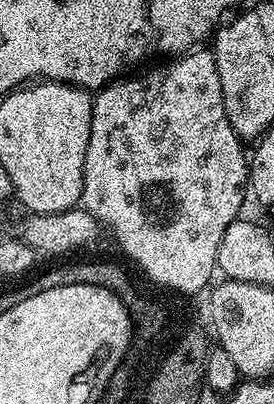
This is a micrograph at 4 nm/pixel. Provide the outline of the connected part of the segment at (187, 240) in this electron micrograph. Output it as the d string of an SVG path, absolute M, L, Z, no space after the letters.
M196 48L182 56L172 57L164 66L159 66L156 70L151 70L148 74L143 74L140 78L127 78L128 76L120 77L118 80L111 82L107 86L104 86L102 90L98 91L94 95L91 104L91 131L89 132L89 144L87 145L87 151L85 152L85 172L83 173L83 197L81 199L81 206L88 210L93 217L95 217L100 224L104 227L111 226L111 234L119 241L119 246L144 270L146 277L150 281L155 282L164 291L171 292L169 290L176 290L179 294L195 294L198 290L206 291L209 283L212 281L211 273L216 273L217 263L219 260L219 249L221 248L221 236L225 236L225 228L230 222L236 221L240 217L239 209L243 206L243 194L245 198L245 187L247 186L247 168L249 165L248 155L243 154L244 146L241 143L240 138L233 132L233 128L229 124L229 120L225 116L225 104L221 100L221 76L217 76L217 64L215 63L214 53L207 48Z

